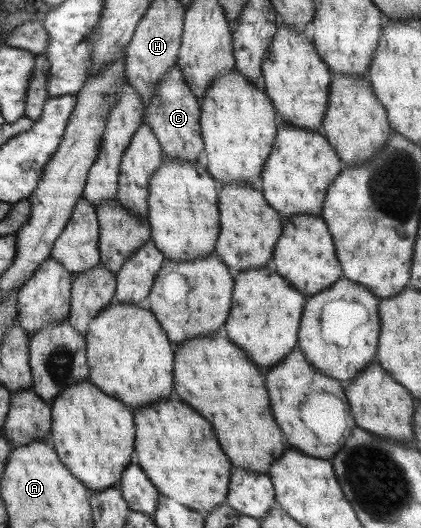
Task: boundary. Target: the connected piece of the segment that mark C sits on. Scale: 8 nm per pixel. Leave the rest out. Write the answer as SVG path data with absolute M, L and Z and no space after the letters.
M176 66L163 75L156 86L151 102L144 110L142 122L151 129L166 158L197 161L197 156L204 147L199 126L200 103L196 101L195 95L191 94L182 79L181 71Z

